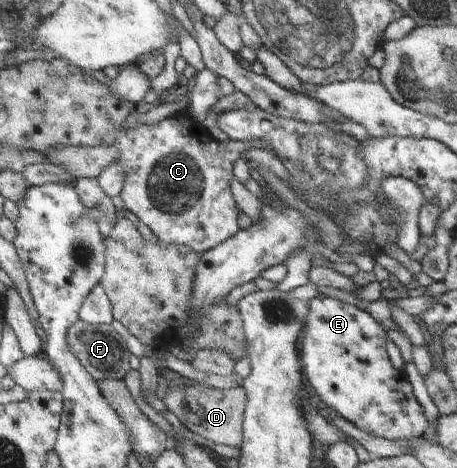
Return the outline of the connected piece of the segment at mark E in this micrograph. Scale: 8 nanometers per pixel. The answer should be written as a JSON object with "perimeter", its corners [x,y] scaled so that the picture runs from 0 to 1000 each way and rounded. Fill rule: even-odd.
{"perimeter":[[[691,630],[676,643],[676,675],[670,709],[661,712],[661,786],[667,791],[674,825],[689,838],[705,863],[737,889],[786,919],[845,940],[902,938],[923,932],[934,904],[923,870],[906,842],[884,793],[867,791],[845,754],[842,703],[814,684],[814,675],[783,656],[726,635]]]}

